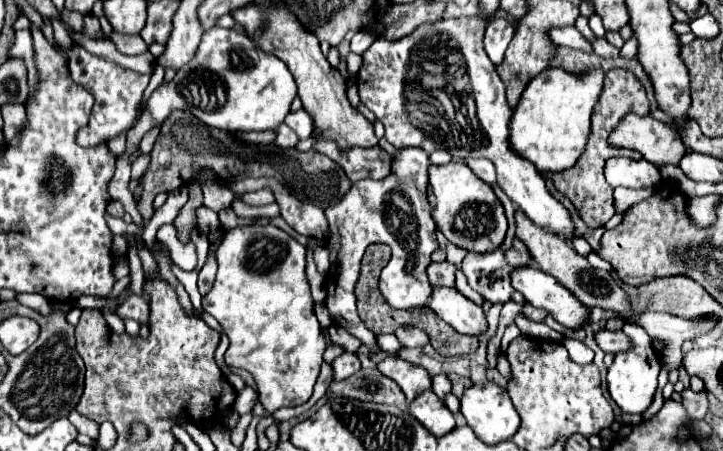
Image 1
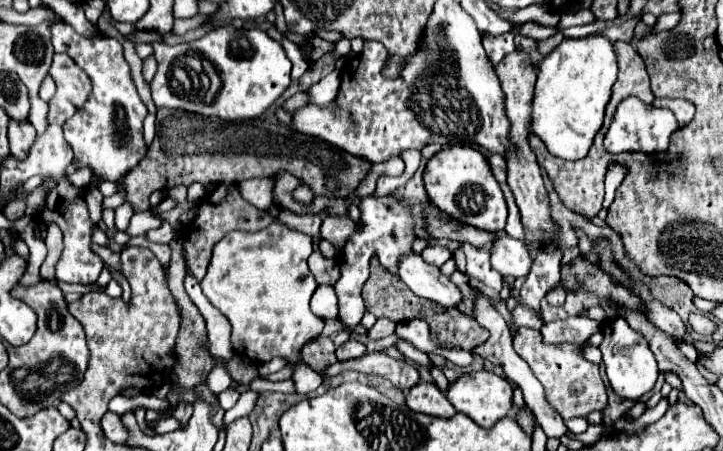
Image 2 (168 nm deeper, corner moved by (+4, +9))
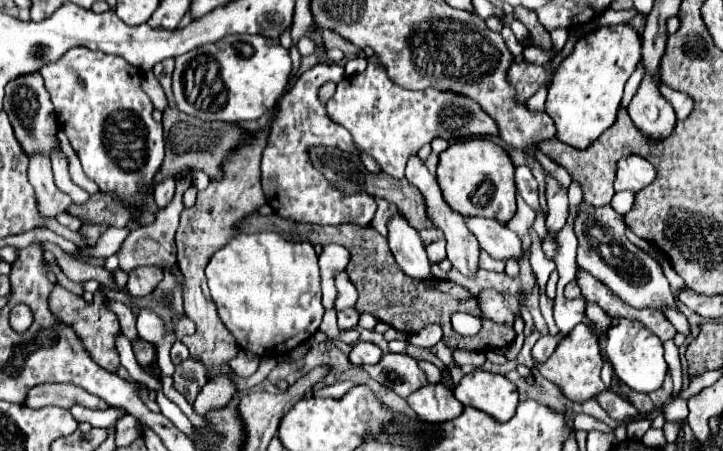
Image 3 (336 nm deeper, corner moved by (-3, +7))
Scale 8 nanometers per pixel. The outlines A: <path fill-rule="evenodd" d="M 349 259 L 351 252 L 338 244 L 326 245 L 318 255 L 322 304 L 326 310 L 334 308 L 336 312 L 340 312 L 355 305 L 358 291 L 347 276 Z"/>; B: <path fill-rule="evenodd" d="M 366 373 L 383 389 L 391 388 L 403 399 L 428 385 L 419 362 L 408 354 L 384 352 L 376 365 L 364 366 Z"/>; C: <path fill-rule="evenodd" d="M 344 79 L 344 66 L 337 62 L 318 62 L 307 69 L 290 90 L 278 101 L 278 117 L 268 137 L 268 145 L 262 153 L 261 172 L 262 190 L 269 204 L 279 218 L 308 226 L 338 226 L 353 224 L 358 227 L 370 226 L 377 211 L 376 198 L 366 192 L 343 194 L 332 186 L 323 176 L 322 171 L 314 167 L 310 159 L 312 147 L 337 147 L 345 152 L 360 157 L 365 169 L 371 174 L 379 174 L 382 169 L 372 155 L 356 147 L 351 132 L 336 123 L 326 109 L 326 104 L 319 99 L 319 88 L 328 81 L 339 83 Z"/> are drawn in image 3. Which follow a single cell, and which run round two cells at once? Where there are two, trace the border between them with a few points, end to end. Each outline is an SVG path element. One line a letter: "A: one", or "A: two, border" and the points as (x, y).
A: two, border (345, 270), (342, 270), (334, 278), (336, 289), (336, 296), (333, 301), (334, 307)
B: one
C: one

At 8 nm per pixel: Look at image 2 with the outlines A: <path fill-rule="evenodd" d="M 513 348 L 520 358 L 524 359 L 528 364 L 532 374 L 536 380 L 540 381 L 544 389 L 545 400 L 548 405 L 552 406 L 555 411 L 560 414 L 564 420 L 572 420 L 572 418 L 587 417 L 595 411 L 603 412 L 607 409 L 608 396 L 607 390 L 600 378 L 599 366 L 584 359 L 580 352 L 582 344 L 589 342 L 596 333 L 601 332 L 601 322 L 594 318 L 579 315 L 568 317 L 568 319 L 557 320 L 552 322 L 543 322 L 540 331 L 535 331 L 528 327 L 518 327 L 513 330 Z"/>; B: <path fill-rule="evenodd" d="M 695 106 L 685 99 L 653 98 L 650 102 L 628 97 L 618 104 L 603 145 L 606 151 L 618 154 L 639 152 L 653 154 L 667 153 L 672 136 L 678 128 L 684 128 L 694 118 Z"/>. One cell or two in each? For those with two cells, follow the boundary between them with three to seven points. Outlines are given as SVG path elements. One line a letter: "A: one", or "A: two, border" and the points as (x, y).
A: two, border (541, 331), (542, 338), (548, 343), (568, 342), (579, 347)
B: two, border (649, 103), (667, 108), (675, 116), (680, 127)

